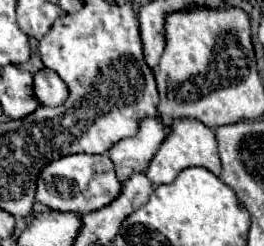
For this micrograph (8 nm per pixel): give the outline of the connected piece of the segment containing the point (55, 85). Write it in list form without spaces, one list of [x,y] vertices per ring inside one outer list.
[[[43,68],[33,76],[33,90],[43,106],[61,106],[69,94],[65,82],[49,68]]]

